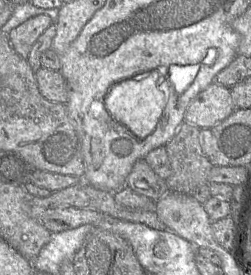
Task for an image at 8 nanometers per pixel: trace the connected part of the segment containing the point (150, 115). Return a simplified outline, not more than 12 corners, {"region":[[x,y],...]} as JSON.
{"region":[[165,71],[115,83],[105,108],[137,138],[156,128]]}

